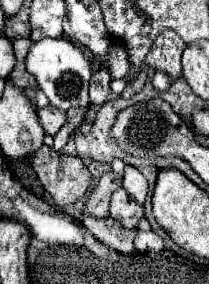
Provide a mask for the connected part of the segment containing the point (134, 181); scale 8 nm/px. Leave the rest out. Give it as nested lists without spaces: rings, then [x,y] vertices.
[[[134,166],[124,168],[124,180],[122,180],[122,188],[136,200],[136,202],[144,202],[146,194],[148,194],[148,182],[146,178],[140,174],[140,170],[136,170]]]

